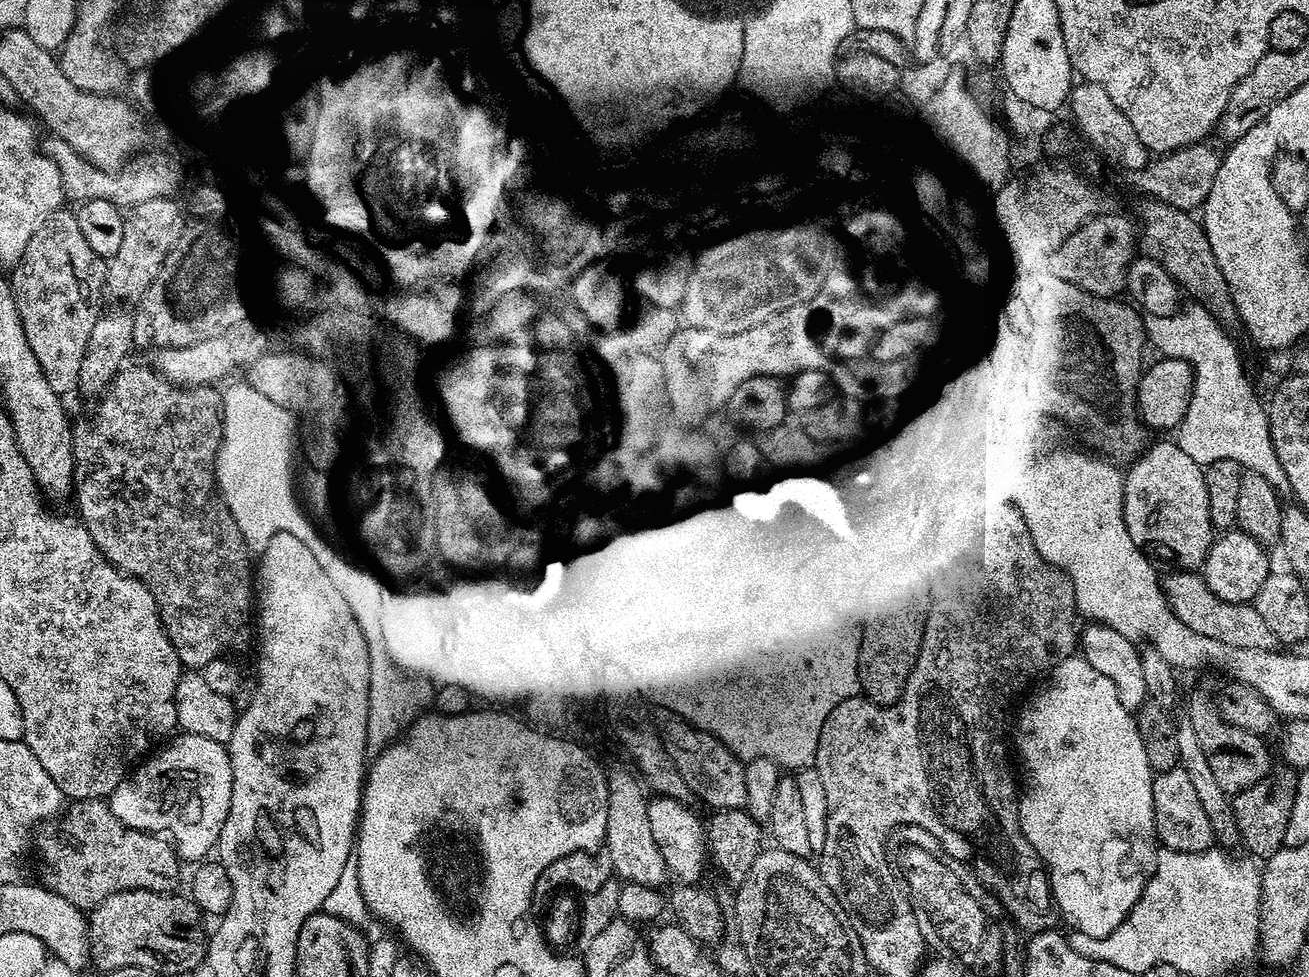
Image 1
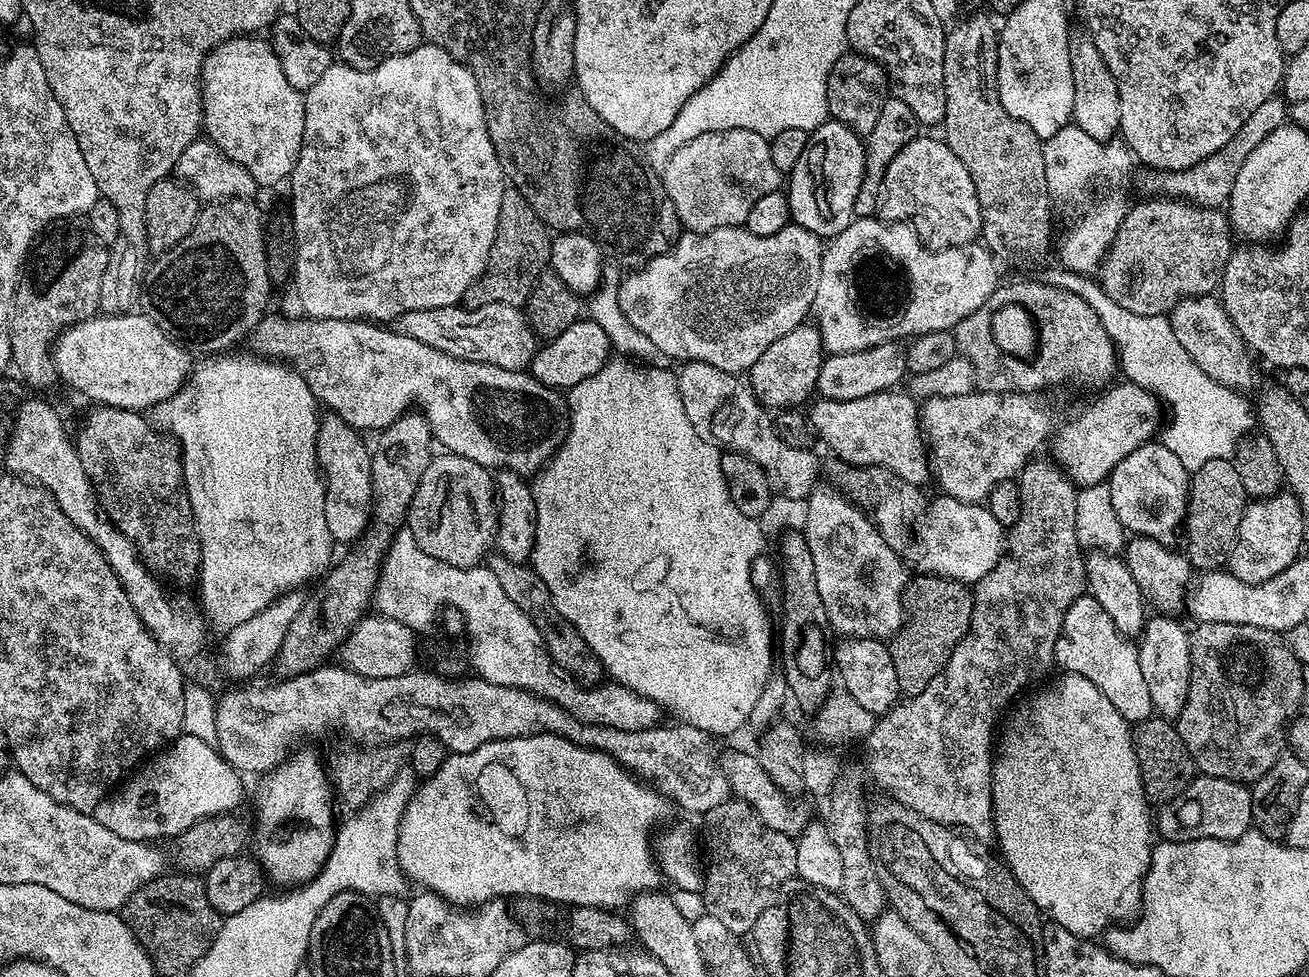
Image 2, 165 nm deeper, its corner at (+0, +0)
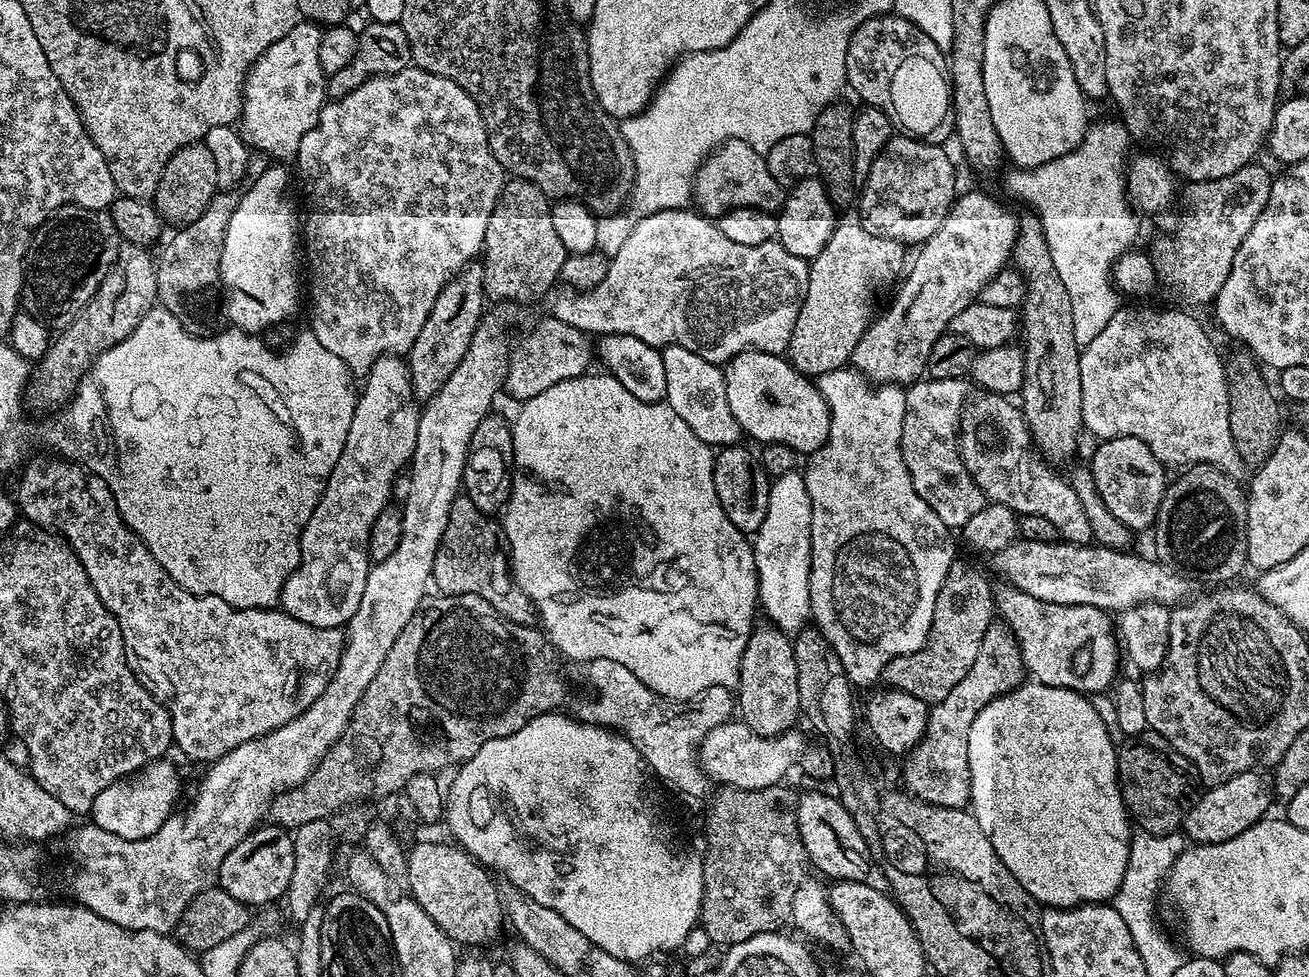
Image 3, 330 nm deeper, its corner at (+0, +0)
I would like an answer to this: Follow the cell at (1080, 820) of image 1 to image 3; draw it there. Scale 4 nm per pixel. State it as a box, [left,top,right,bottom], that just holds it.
[968,682,1134,908]

